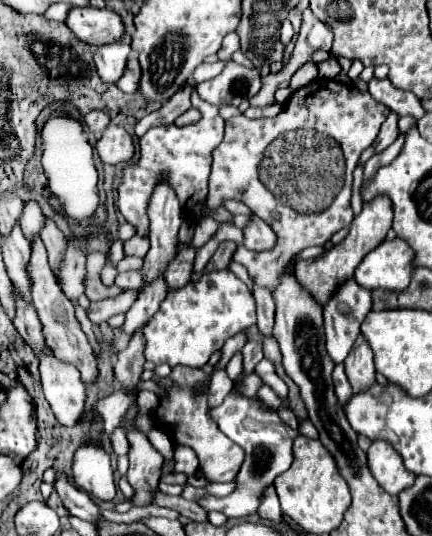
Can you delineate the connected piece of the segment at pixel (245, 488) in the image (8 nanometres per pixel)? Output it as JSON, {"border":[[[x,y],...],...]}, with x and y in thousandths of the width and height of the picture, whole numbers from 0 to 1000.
{"border":[[[535,728],[525,743],[516,746],[516,754],[488,765],[488,780],[502,787],[516,810],[525,810],[544,828],[553,828],[567,840],[567,858],[553,877],[553,888],[544,892],[549,910],[530,925],[521,929],[475,925],[475,929],[461,929],[456,940],[479,955],[488,951],[516,955],[525,966],[581,963],[595,955],[604,940],[609,914],[632,903],[637,888],[655,884],[674,869],[678,862],[674,825],[692,812],[692,806],[674,802],[660,787],[650,787],[641,769],[632,761],[613,761],[600,743],[572,743],[549,728]]]}

